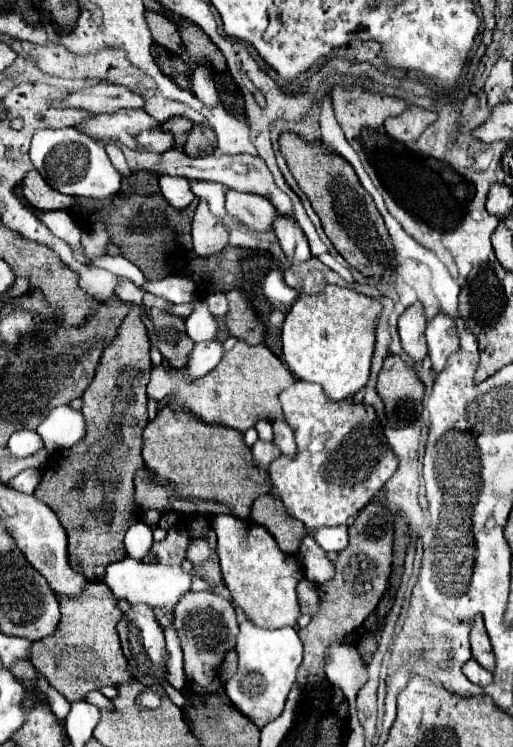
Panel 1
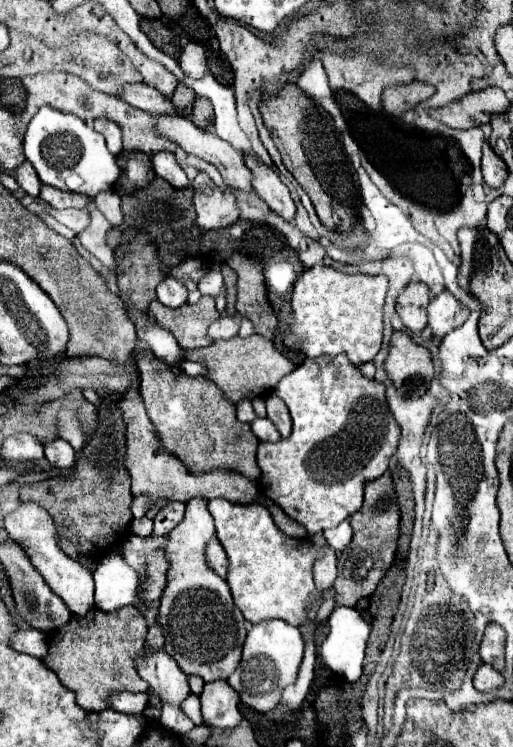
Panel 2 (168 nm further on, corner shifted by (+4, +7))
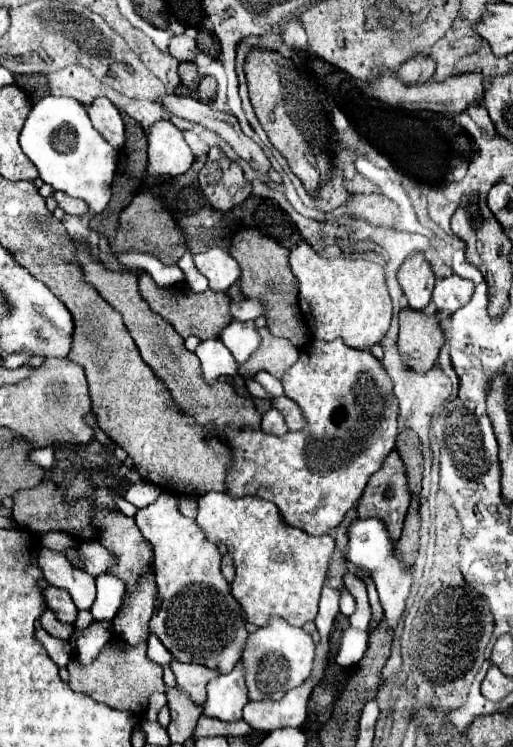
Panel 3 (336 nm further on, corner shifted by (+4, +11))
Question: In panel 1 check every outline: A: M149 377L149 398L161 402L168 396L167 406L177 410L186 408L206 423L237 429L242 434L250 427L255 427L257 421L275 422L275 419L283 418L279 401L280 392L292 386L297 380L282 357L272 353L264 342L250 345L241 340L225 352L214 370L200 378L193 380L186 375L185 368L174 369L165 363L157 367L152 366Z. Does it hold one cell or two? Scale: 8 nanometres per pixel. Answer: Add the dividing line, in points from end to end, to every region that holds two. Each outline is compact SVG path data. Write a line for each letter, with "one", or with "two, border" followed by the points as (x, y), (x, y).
A: one

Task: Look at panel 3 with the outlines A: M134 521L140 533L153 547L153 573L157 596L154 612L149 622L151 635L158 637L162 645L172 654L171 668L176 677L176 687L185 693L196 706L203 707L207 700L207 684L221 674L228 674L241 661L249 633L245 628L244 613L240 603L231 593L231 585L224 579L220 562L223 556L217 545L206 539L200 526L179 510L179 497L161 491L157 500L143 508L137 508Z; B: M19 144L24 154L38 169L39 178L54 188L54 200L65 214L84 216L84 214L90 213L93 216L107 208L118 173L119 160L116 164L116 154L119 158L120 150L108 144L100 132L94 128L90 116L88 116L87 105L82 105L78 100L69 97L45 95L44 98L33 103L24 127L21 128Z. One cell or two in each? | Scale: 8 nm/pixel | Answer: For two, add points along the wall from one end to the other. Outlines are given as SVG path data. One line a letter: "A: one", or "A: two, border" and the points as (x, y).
A: two, border (173, 659), (200, 663), (217, 669), (221, 673)
B: two, border (55, 191), (65, 191), (74, 197), (80, 197), (87, 204), (89, 212)

